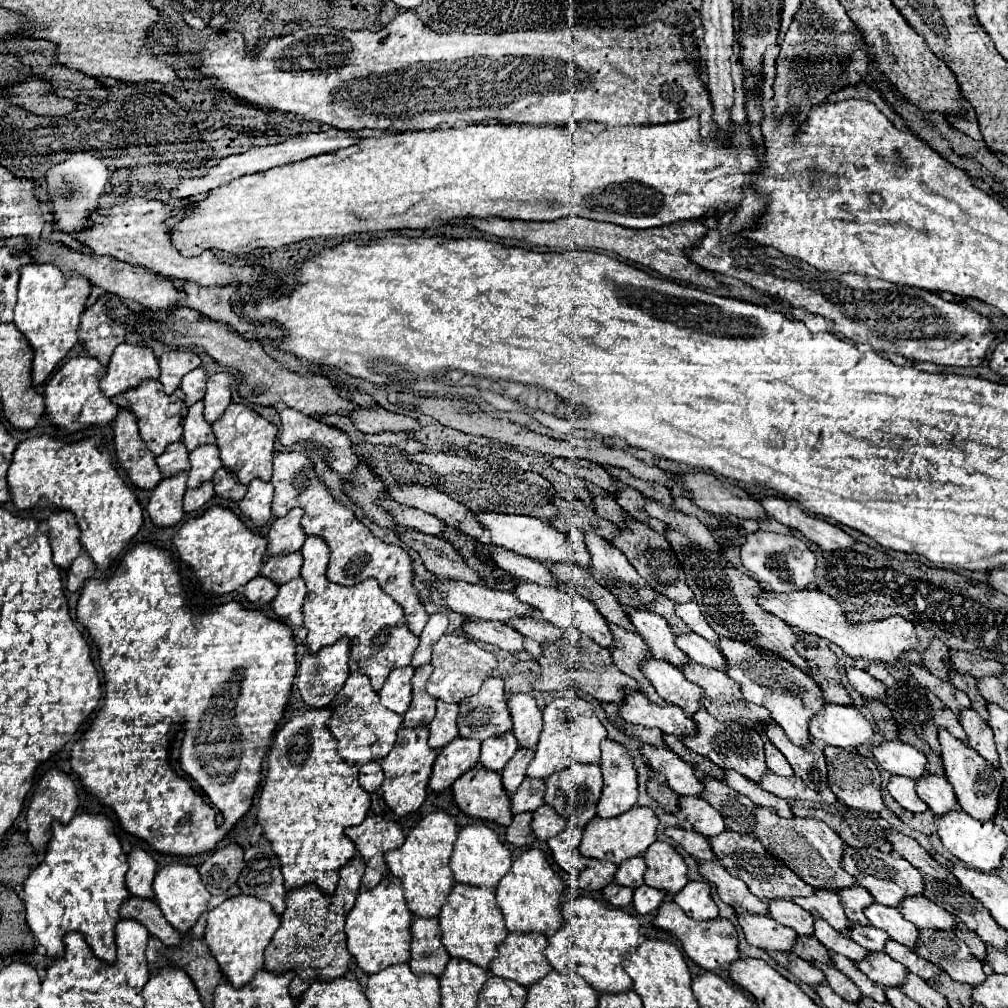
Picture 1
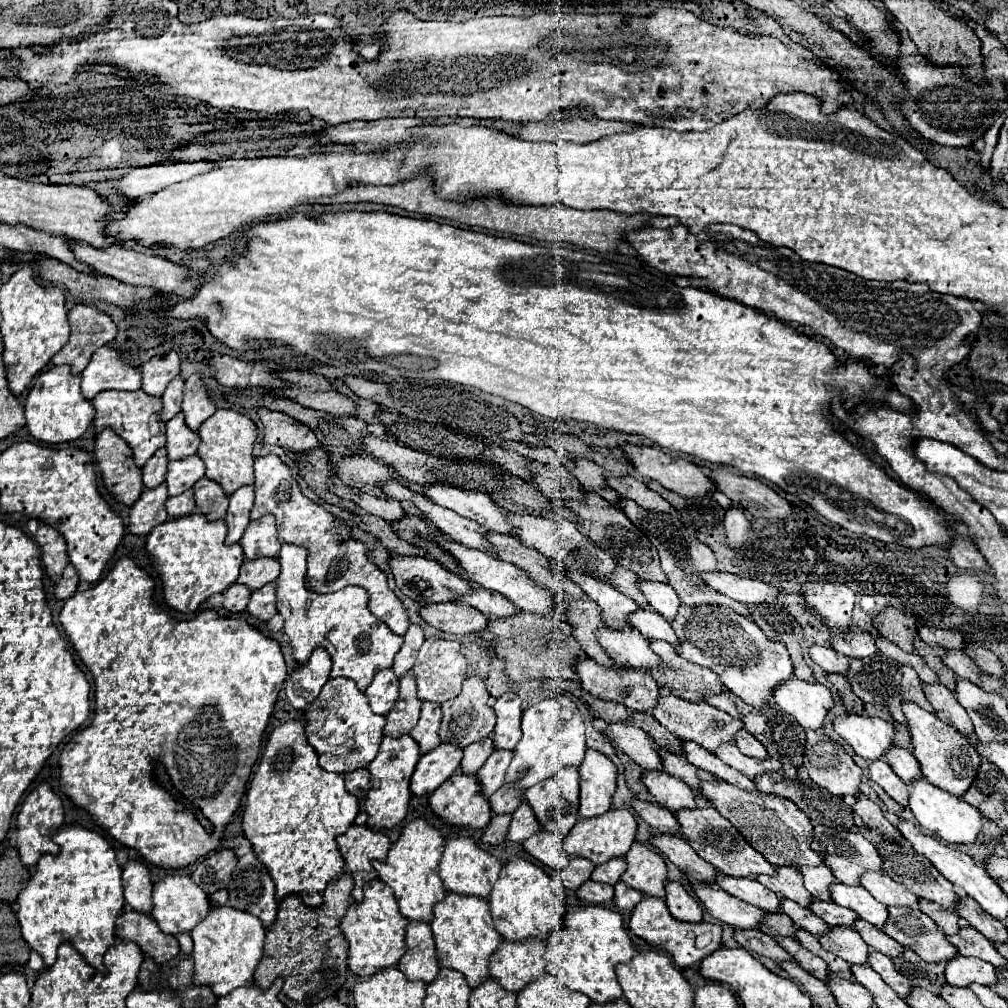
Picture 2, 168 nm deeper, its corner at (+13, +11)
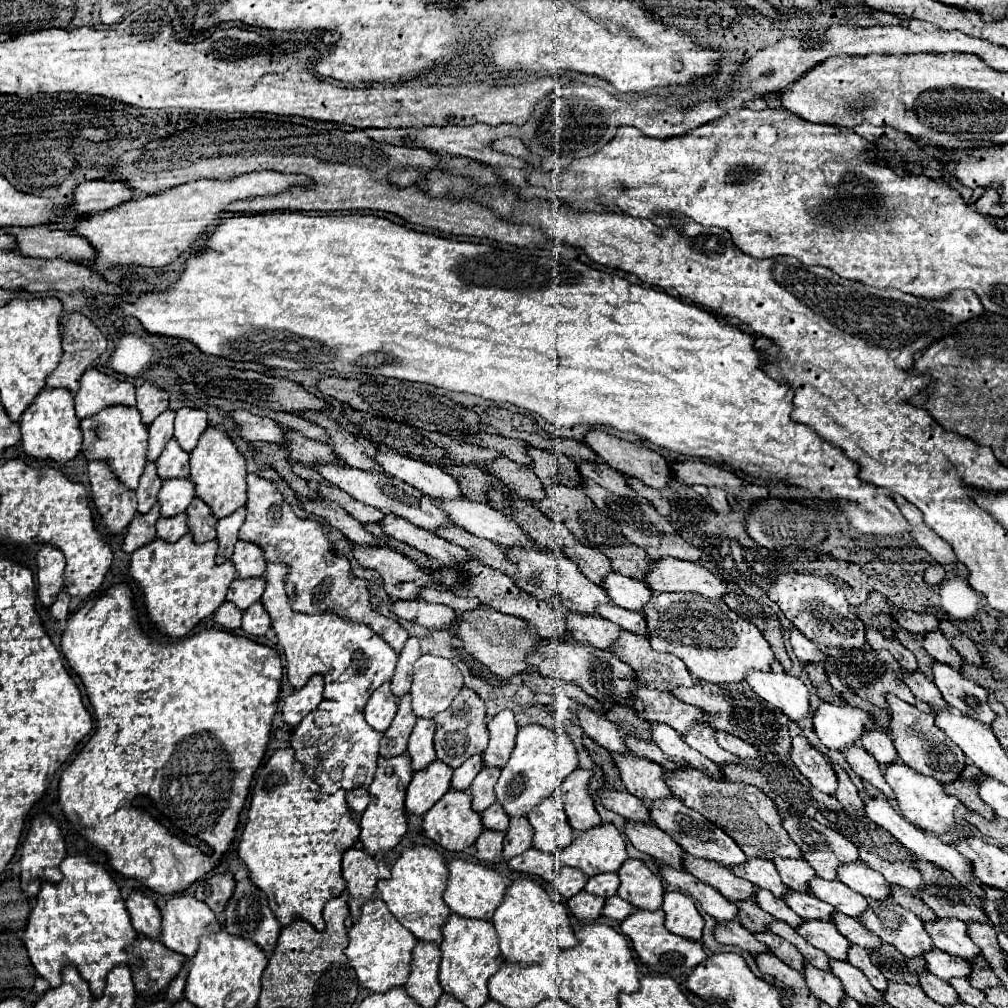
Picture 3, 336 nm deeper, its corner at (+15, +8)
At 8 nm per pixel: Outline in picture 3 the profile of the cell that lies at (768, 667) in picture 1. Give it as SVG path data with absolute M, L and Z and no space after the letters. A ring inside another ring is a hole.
M655 593L651 603L641 613L645 615L647 625L649 625L651 647L655 651L663 651L663 653L671 653L679 657L695 679L703 679L715 685L741 683L745 681L749 671L753 669L771 671L773 665L777 663L763 633L751 621L733 613L723 601L709 601L707 597L695 595L695 593Z

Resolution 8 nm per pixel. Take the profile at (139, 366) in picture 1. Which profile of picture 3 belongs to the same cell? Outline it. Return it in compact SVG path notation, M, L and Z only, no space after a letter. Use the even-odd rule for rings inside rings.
M87 369L75 393L77 417L85 419L109 405L135 405L135 385L109 377L97 369Z

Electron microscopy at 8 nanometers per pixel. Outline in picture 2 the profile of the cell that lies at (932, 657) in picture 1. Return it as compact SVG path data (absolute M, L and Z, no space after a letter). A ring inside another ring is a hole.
M885 608L873 618L873 626L879 630L881 636L889 638L905 652L913 652L913 638L917 636L915 618L903 614L897 608Z

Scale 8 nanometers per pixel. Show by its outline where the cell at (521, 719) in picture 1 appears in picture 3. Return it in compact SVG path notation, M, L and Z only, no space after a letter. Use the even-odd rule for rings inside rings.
M503 709L487 723L489 729L489 747L483 753L483 761L489 767L503 767L509 761L509 755L515 747L517 737L517 723L511 709Z

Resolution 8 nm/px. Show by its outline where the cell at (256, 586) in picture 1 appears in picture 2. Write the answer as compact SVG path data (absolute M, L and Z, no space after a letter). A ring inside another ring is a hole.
M233 584L223 592L223 608L227 608L229 612L237 614L237 612L245 612L247 602L249 602L249 588L243 584Z

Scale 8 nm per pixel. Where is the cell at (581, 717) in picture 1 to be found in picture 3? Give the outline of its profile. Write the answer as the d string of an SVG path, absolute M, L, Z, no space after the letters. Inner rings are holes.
M525 725L517 733L517 745L511 753L511 759L501 769L501 777L495 783L497 801L503 805L509 817L525 817L537 801L551 795L561 787L567 775L571 775L579 767L577 749L569 737L569 733L561 729L549 729L543 725Z

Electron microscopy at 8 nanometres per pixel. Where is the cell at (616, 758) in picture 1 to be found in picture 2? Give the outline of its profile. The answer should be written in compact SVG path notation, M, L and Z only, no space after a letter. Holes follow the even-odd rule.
M587 750L583 764L579 766L579 816L595 818L611 808L615 794L615 764L601 752Z

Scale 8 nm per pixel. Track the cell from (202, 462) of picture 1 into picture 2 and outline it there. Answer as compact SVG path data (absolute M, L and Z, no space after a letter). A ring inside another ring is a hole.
M197 456L169 462L169 472L165 478L169 496L177 496L177 494L183 494L185 490L193 488L193 484L199 478L203 478L203 474L205 474L205 466Z

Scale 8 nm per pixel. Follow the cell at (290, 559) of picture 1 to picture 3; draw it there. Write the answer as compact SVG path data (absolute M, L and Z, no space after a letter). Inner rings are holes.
M251 577L251 579L235 579L229 587L227 599L235 605L239 605L239 609L247 609L249 605L253 605L255 601L261 599L265 591L265 579L263 577Z

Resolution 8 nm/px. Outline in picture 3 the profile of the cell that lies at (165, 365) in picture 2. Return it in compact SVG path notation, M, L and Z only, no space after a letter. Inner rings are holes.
M145 381L137 389L137 409L145 421L145 425L151 425L159 413L163 413L169 407L169 391Z

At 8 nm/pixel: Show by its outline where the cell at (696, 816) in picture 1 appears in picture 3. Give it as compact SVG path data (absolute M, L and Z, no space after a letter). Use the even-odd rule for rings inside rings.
M615 755L615 763L621 771L621 781L629 793L643 801L657 801L673 797L673 791L667 785L665 771L649 761L635 755Z

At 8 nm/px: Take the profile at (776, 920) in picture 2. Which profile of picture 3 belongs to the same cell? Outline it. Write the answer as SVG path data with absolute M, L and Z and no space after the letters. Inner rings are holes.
M739 901L737 907L739 907L739 923L747 927L751 933L767 931L769 925L775 921L775 917L765 913L755 901Z

